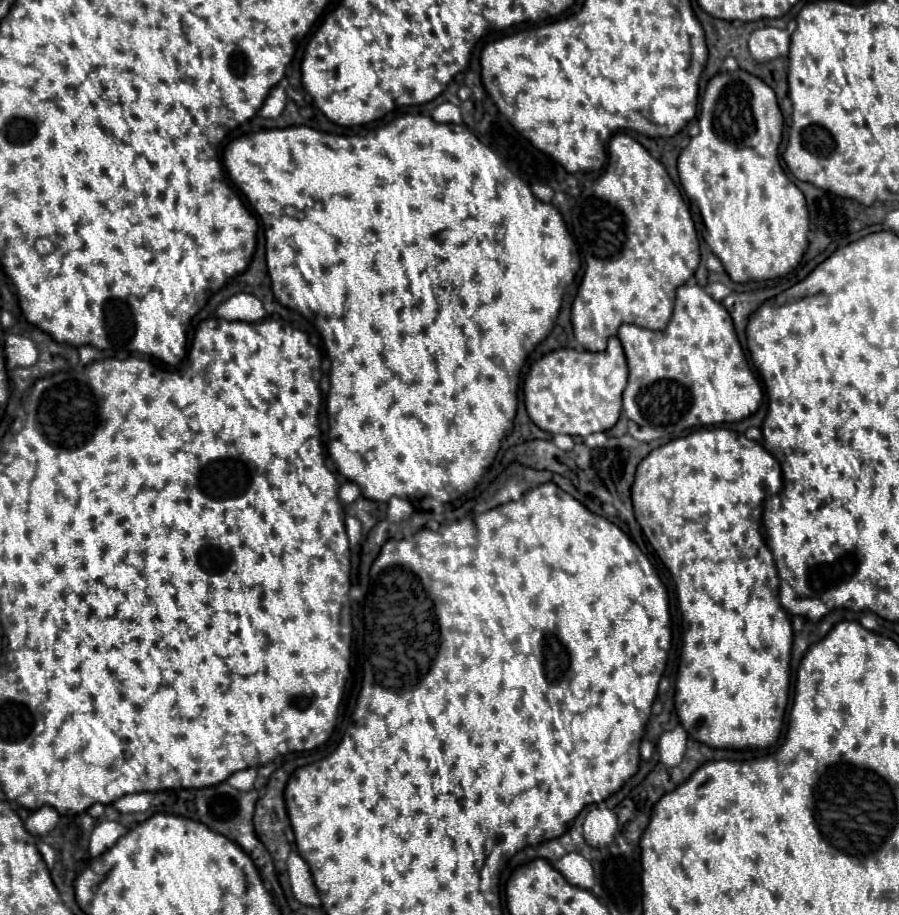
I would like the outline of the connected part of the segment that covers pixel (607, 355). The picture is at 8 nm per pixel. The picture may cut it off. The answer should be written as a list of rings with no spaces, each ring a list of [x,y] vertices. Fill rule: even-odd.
[[[610,337],[606,351],[578,353],[558,349],[536,361],[524,381],[524,403],[530,419],[546,433],[586,437],[612,429],[622,413],[622,391],[628,383],[628,363],[618,337]]]

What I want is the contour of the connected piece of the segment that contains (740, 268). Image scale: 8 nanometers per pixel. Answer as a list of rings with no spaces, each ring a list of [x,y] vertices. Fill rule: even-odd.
[[[738,69],[734,73],[718,73],[714,79],[710,79],[706,91],[704,91],[704,97],[702,97],[702,105],[700,105],[700,117],[698,117],[698,123],[700,123],[700,135],[698,137],[692,137],[690,145],[680,153],[678,157],[678,173],[680,173],[680,183],[688,195],[688,199],[692,203],[698,205],[700,213],[702,213],[702,219],[704,219],[704,225],[708,229],[708,247],[712,249],[712,253],[722,261],[726,273],[730,275],[730,279],[734,283],[750,283],[750,281],[766,281],[766,279],[778,279],[778,277],[784,277],[788,275],[790,271],[794,271],[806,249],[808,249],[808,231],[810,231],[810,219],[808,219],[808,207],[806,207],[806,199],[802,195],[802,191],[788,179],[788,175],[784,173],[782,165],[780,165],[780,159],[778,159],[778,147],[782,143],[782,131],[784,131],[784,119],[782,119],[782,113],[780,113],[780,107],[778,107],[778,101],[776,101],[776,95],[774,91],[764,83],[760,81],[758,77]]]

